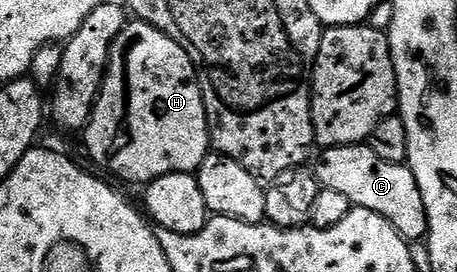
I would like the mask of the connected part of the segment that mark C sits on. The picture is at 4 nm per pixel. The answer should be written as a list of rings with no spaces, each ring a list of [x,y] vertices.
[[[366,143],[337,145],[322,149],[319,154],[318,162],[313,162],[312,168],[323,189],[341,191],[350,200],[351,206],[376,211],[376,215],[388,219],[388,223],[392,223],[392,227],[396,227],[398,234],[406,241],[420,241],[429,234],[430,224],[424,199],[409,164],[388,163],[377,157]]]

